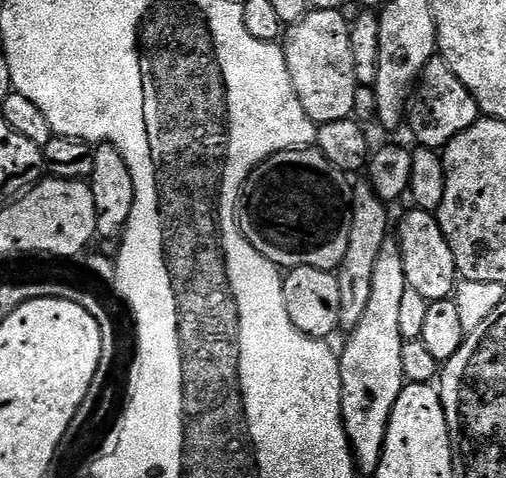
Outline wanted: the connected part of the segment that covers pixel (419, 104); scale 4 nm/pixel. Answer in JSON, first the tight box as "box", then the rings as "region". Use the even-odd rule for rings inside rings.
{"box":[407,55,478,150],"region":[[[434,55],[424,67],[407,110],[407,128],[417,136],[416,144],[427,149],[444,150],[455,135],[467,131],[467,127],[478,120],[477,101],[471,91],[467,91],[459,75],[451,71],[444,57]]]}

